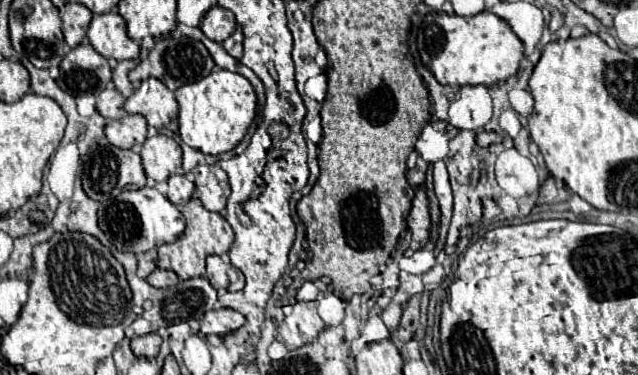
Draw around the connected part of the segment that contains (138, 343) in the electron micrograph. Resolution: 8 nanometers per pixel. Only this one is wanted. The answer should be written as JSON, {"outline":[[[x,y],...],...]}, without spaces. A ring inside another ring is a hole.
{"outline":[[[155,332],[131,338],[131,350],[133,350],[135,356],[155,358],[159,354],[159,346],[161,346],[161,336],[155,334]]]}

